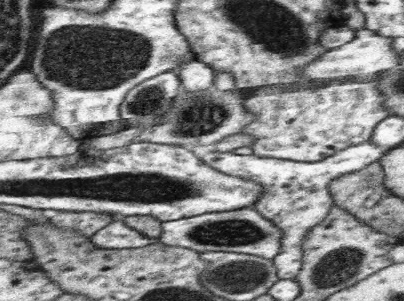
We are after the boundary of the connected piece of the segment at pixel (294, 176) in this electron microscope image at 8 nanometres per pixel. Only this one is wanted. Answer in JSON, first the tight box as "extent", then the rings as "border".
{"extent":[202,141,383,279],"border":[[[366,141],[344,148],[319,162],[298,162],[260,157],[253,153],[244,156],[244,154],[216,151],[205,154],[202,160],[220,172],[252,179],[261,184],[262,197],[252,207],[258,209],[258,212],[274,221],[274,224],[283,230],[282,250],[273,262],[280,279],[294,279],[302,271],[304,236],[322,222],[334,206],[330,197],[330,182],[342,175],[369,167],[370,164],[378,162],[383,154],[381,148]]]}

